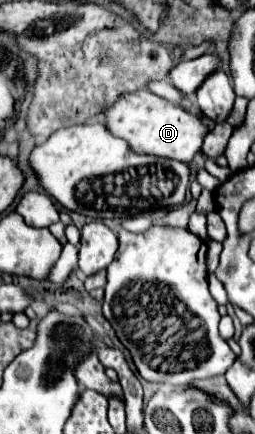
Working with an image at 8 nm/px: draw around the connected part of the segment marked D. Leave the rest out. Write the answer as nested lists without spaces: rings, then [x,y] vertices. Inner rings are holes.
[[[146,89],[138,93],[128,93],[118,99],[110,109],[106,109],[104,125],[114,133],[116,137],[122,137],[128,141],[130,149],[136,149],[136,153],[150,153],[156,157],[176,159],[190,163],[194,155],[200,151],[202,141],[210,127],[202,121],[202,117],[188,113],[180,105],[174,105]]]

